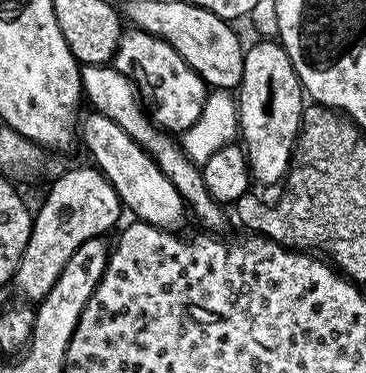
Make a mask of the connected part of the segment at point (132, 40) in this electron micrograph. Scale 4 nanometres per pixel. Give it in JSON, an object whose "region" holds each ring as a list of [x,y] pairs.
{"region":[[[136,27],[124,30],[119,39],[117,54],[113,56],[112,68],[118,69],[133,82],[149,115],[150,121],[159,129],[180,135],[199,119],[207,96],[207,86],[202,77],[161,37],[152,37],[147,31]]]}

